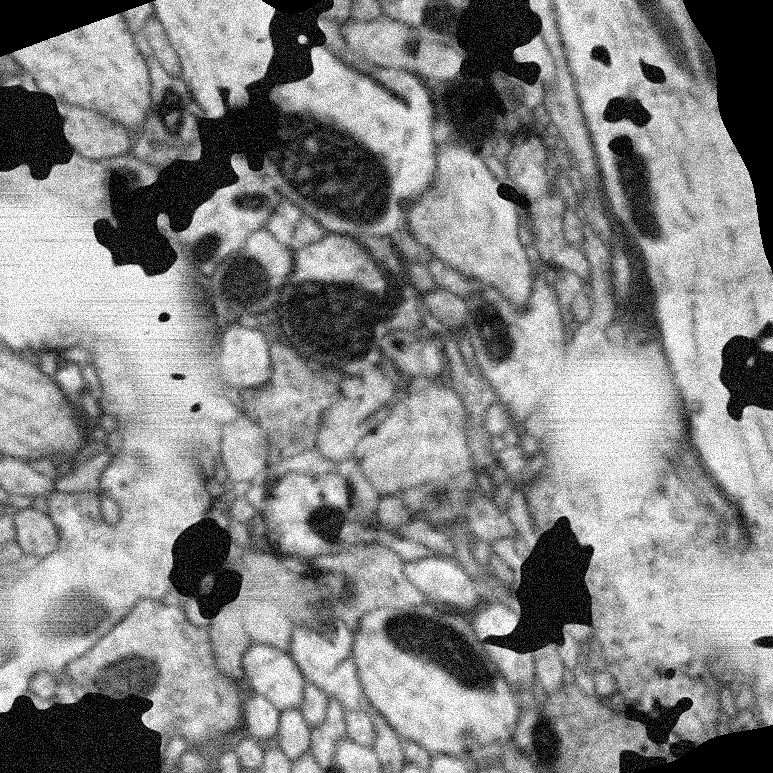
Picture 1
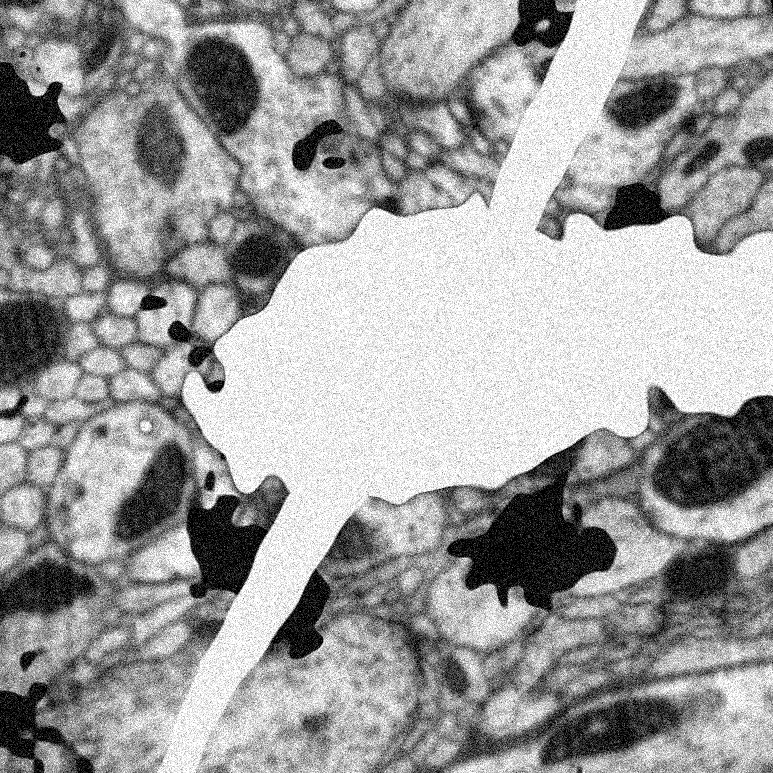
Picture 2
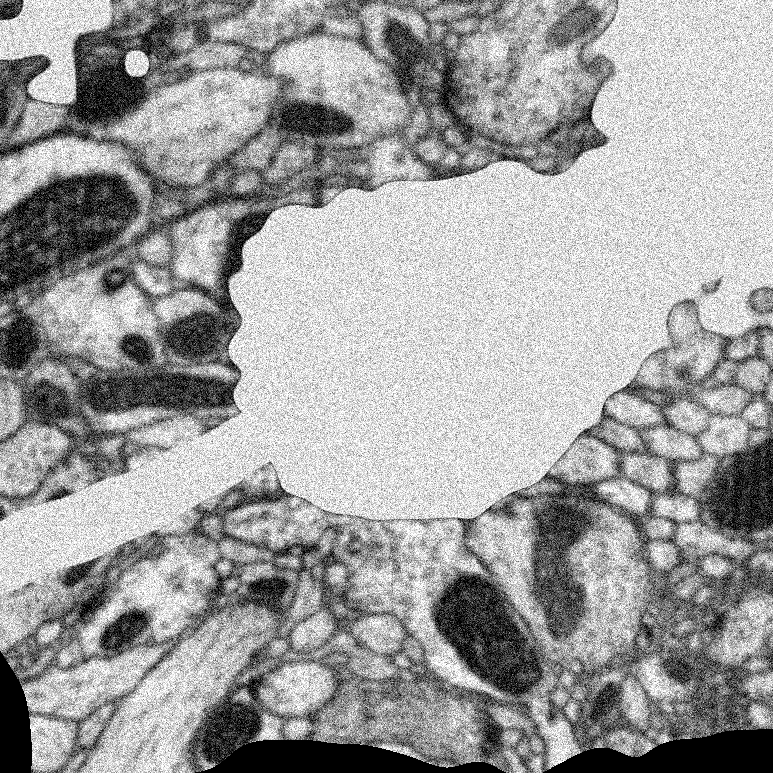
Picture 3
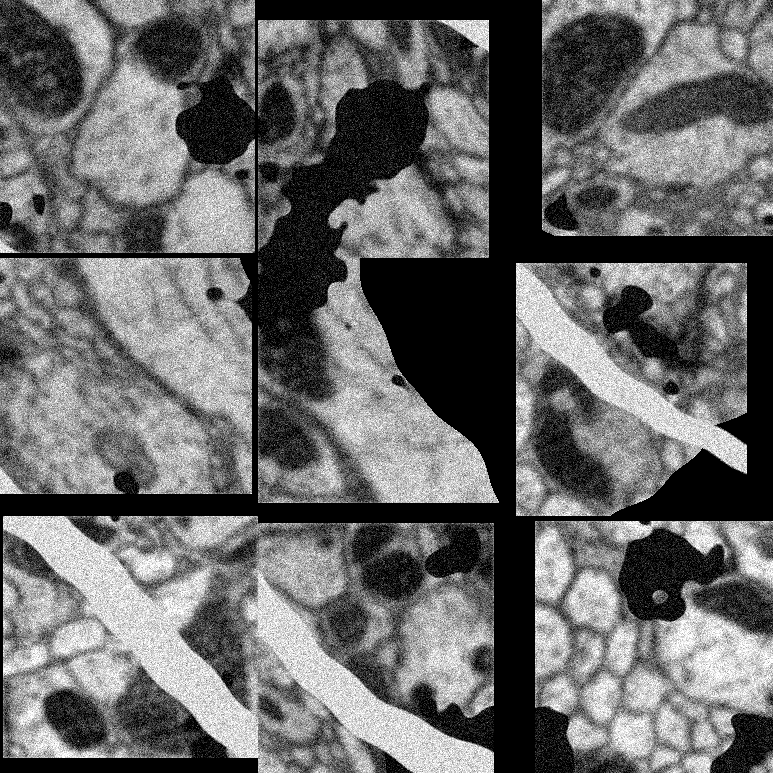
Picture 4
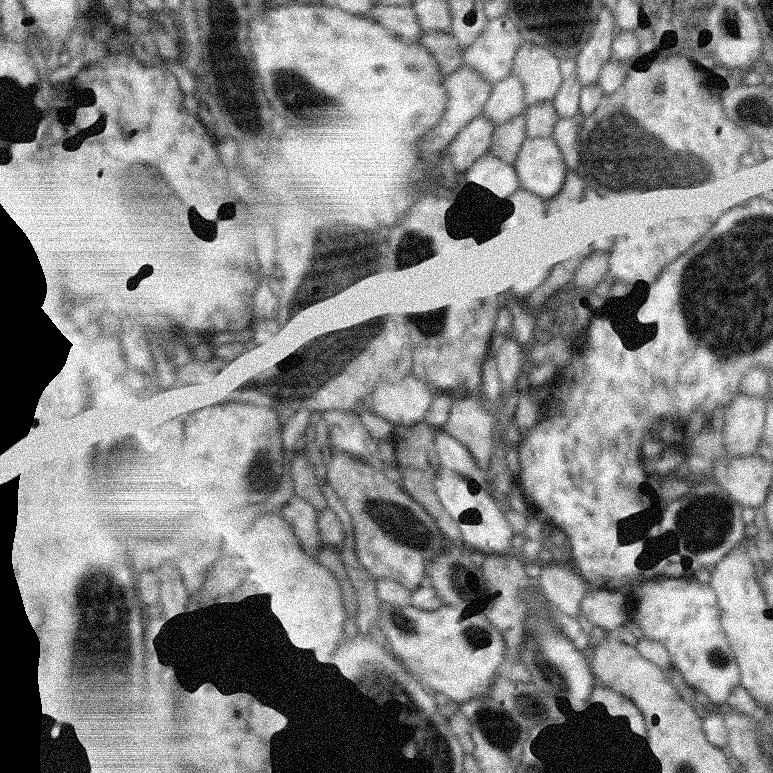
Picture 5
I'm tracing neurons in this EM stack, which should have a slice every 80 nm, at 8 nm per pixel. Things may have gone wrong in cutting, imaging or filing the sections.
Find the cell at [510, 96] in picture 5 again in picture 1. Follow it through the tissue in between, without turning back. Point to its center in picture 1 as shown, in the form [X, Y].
[323, 749]

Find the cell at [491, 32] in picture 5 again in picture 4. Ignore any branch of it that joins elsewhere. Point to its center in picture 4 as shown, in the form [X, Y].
[629, 735]

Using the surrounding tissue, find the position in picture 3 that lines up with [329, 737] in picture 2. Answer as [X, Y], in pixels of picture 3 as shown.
[572, 8]

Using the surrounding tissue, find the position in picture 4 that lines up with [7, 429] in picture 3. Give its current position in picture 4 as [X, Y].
[293, 593]

